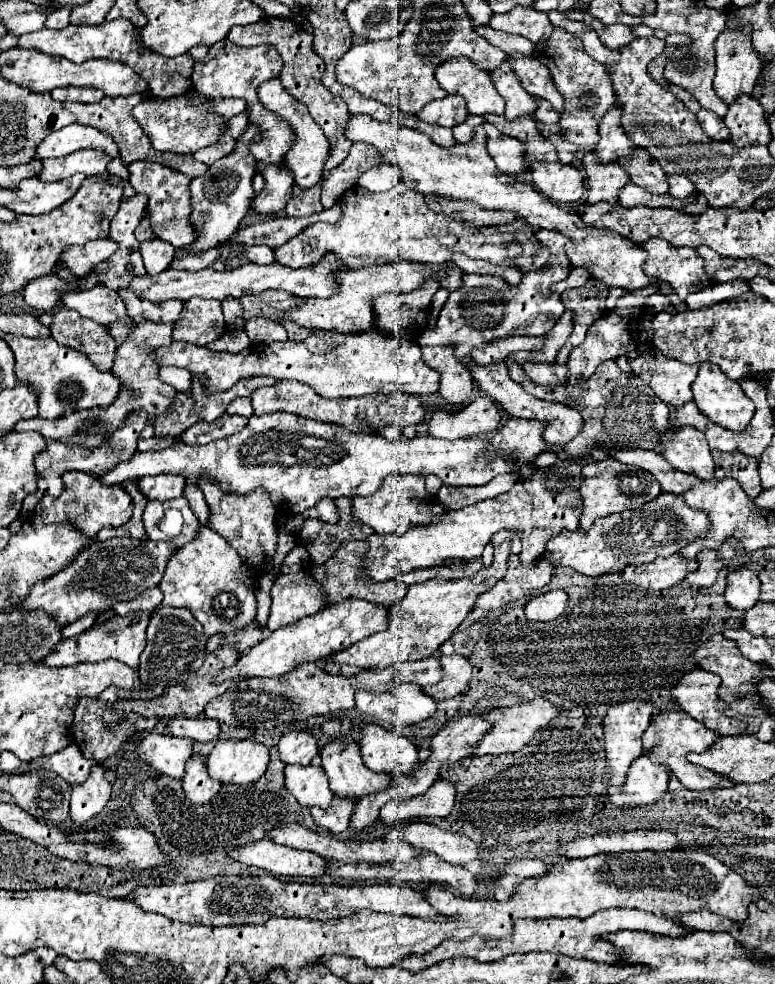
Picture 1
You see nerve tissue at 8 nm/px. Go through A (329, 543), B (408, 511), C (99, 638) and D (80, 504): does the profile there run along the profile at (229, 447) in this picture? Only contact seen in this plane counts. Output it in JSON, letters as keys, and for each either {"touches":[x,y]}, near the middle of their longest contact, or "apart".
{"A":{"touches":[341,497]},"B":{"touches":[384,478]},"C":"apart","D":{"touches":[108,484]}}

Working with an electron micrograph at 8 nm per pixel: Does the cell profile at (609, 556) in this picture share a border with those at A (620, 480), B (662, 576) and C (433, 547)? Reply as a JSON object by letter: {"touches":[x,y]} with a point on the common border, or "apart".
{"A":{"touches":[620,512]},"B":{"touches":[634,564]},"C":{"touches":[557,534]}}

